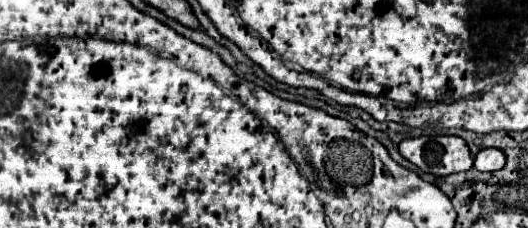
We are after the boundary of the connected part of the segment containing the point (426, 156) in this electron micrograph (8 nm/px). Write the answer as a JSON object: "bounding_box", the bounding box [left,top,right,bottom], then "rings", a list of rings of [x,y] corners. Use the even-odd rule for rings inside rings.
{"bounding_box":[399,137,473,177],"rings":[[[415,137],[399,143],[401,155],[417,165],[425,173],[439,177],[469,171],[473,167],[473,155],[461,137]]]}

